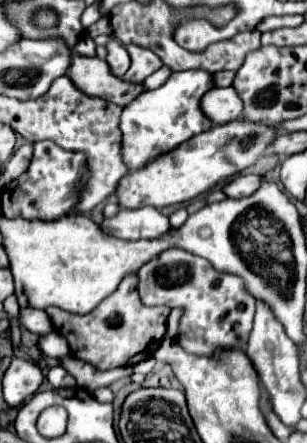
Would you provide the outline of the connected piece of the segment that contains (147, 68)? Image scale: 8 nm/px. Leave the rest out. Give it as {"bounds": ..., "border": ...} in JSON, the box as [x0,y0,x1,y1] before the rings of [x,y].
{"bounds":[123,45,163,83],"border":[[[127,45],[127,51],[131,55],[131,67],[123,79],[129,83],[143,83],[145,77],[155,73],[163,65],[161,59],[151,49],[139,45]]]}

